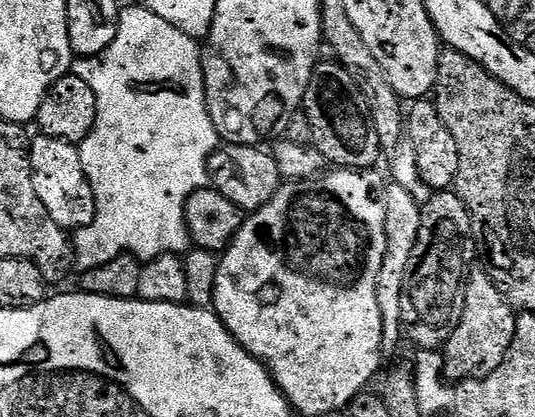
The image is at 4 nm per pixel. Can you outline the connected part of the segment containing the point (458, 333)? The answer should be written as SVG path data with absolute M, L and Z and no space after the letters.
M469 271L462 288L458 319L442 345L442 353L444 352L442 376L445 381L471 380L483 372L494 371L502 363L510 339L508 315L510 309L504 303L503 296L500 295L494 281L489 278L487 271Z

